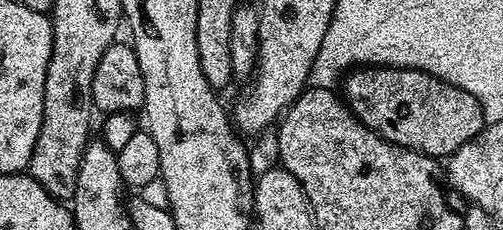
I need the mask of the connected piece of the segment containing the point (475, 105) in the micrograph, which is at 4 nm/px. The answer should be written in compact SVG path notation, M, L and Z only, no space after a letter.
M393 66L358 68L345 75L344 86L345 82L344 101L366 127L375 130L393 146L403 146L435 160L445 159L464 144L472 142L487 125L476 96L441 82L422 70Z

